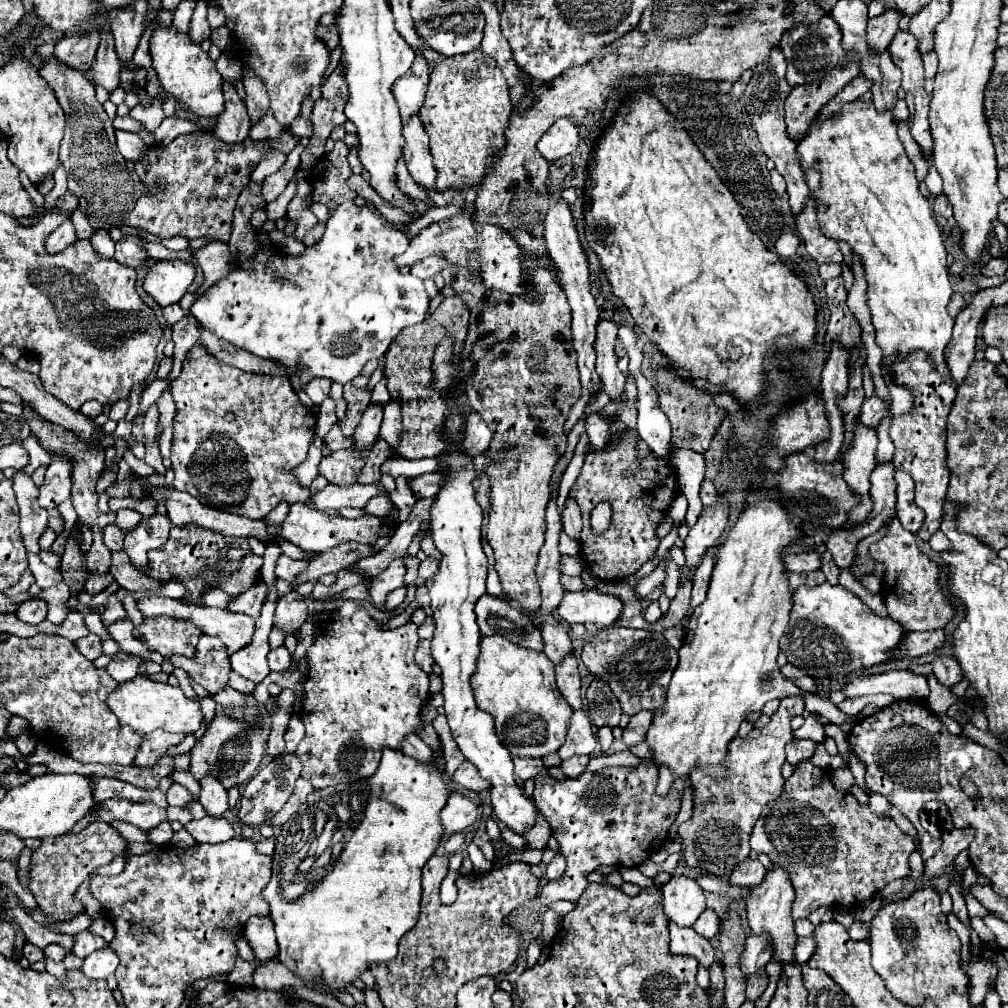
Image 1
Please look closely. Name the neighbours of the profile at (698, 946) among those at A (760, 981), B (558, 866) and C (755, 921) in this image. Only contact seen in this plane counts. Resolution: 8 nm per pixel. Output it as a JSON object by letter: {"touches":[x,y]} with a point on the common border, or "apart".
{"A":"apart","B":"apart","C":"apart"}

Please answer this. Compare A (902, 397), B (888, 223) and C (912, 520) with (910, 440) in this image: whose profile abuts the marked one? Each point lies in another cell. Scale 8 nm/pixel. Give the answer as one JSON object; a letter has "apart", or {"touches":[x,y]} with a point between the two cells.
{"A":{"touches":[912,398]},"B":{"touches":[926,358]},"C":{"touches":[913,496]}}

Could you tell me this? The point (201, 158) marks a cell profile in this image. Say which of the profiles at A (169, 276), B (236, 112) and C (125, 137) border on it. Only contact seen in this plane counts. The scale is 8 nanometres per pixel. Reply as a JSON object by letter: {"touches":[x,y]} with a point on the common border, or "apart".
{"A":"apart","B":{"touches":[227,141]},"C":{"touches":[143,156]}}

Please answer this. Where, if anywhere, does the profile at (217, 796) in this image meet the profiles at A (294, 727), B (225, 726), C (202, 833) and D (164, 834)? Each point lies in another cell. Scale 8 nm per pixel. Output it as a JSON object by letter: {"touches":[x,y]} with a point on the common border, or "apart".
{"A":"apart","B":{"touches":[217,779]},"C":{"touches":[214,817]},"D":"apart"}

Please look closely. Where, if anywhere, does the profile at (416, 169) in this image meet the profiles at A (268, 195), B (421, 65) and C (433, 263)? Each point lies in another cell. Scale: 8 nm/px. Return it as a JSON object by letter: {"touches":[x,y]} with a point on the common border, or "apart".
{"A":"apart","B":{"touches":[410,116]},"C":"apart"}

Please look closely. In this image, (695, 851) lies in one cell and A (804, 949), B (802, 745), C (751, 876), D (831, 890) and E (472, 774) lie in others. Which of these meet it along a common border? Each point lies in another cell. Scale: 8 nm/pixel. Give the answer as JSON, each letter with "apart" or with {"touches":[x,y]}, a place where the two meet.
{"A":"apart","B":{"touches":[785,750]},"C":{"touches":[735,866]},"D":{"touches":[761,812]},"E":"apart"}

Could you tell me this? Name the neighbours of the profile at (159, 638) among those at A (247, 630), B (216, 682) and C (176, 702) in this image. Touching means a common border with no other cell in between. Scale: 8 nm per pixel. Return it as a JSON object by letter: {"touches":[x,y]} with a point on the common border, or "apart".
{"A":{"touches":[176,618]},"B":{"touches":[183,654]},"C":"apart"}

